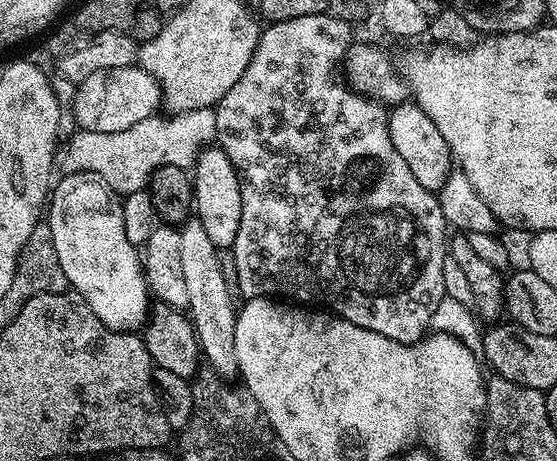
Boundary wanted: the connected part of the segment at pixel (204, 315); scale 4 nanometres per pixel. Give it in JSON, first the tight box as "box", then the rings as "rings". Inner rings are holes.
{"box":[179,217,238,380],"rings":[[[190,217],[179,227],[179,258],[183,278],[187,285],[187,314],[197,334],[204,362],[223,379],[232,380],[238,374],[235,357],[235,321],[238,308],[227,297],[227,285],[223,285],[223,272],[219,269],[219,248],[207,237],[203,221]]]}

